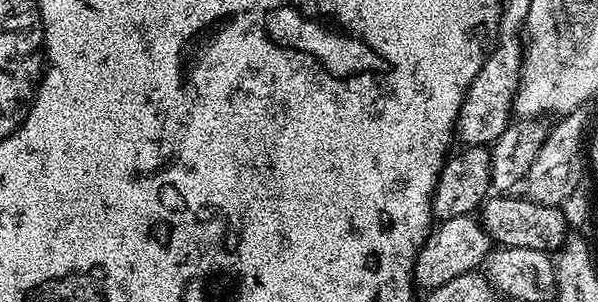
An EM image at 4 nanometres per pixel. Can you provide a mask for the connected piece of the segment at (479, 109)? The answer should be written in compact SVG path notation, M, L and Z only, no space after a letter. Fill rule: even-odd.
M514 36L505 37L488 56L483 59L478 76L471 82L457 122L457 137L466 146L491 145L504 134L511 123L516 92L519 86L519 68L523 65L523 45Z

